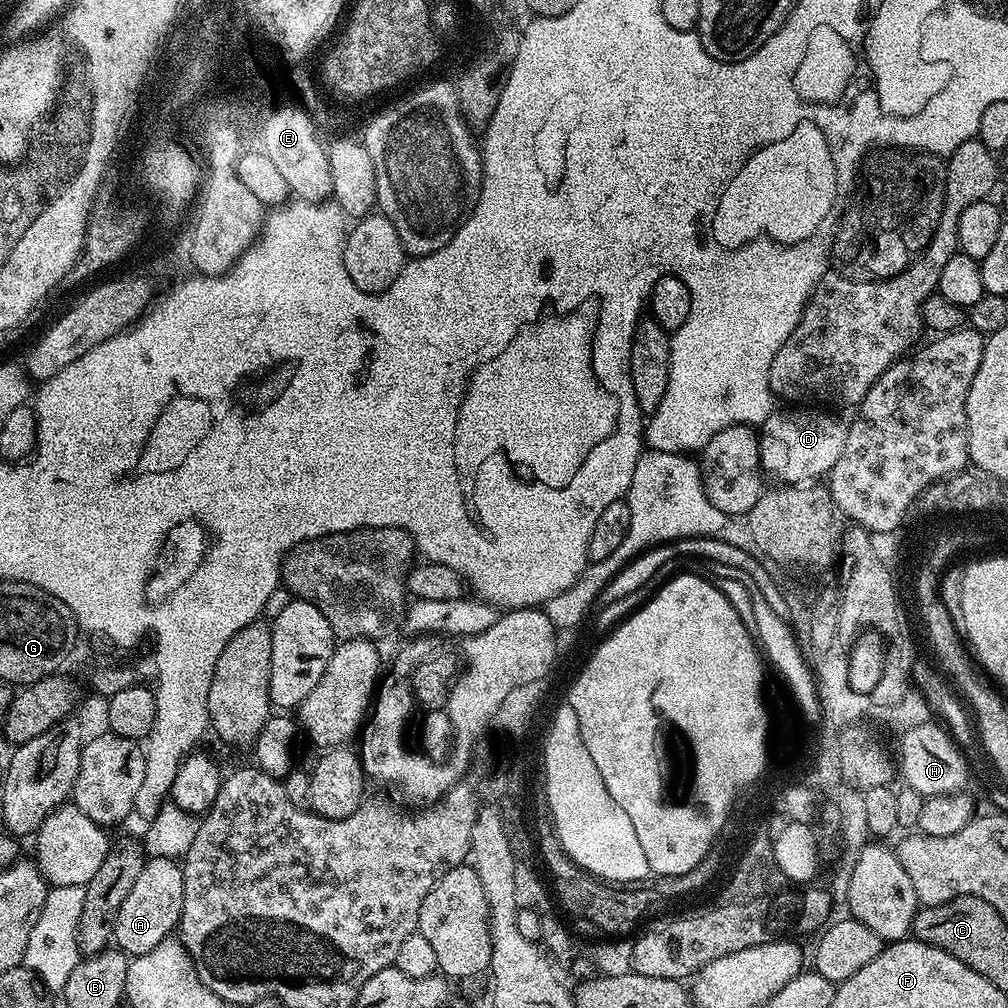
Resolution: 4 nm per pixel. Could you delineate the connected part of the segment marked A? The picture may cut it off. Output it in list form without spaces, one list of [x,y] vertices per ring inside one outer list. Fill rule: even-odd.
[[[153,856],[145,859],[142,866],[142,874],[134,881],[134,886],[130,886],[130,894],[122,898],[122,906],[118,906],[116,921],[112,927],[112,940],[115,947],[123,952],[125,956],[141,956],[150,954],[158,942],[169,939],[177,931],[182,914],[182,902],[184,901],[184,870],[175,859],[167,860],[161,856]]]

